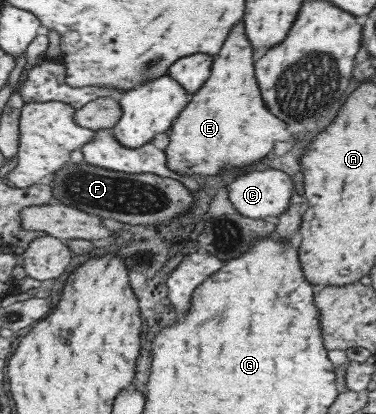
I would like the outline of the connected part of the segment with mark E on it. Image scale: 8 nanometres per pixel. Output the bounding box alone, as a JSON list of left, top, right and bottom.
[164,23,296,175]

